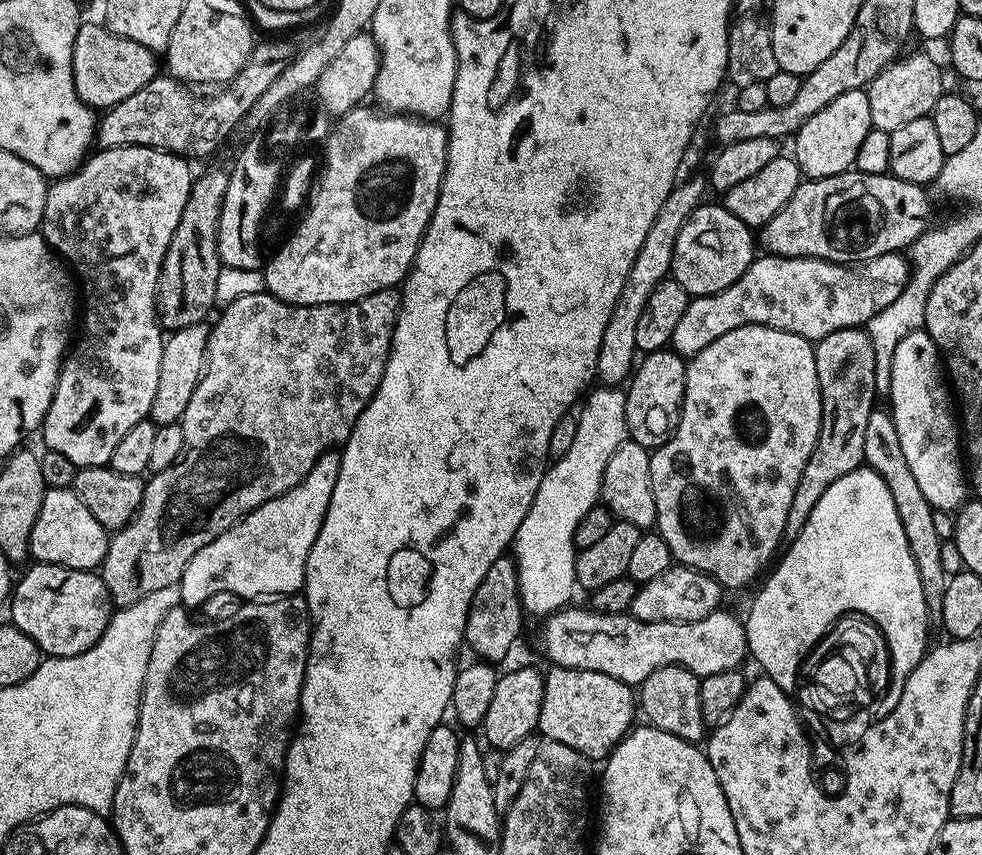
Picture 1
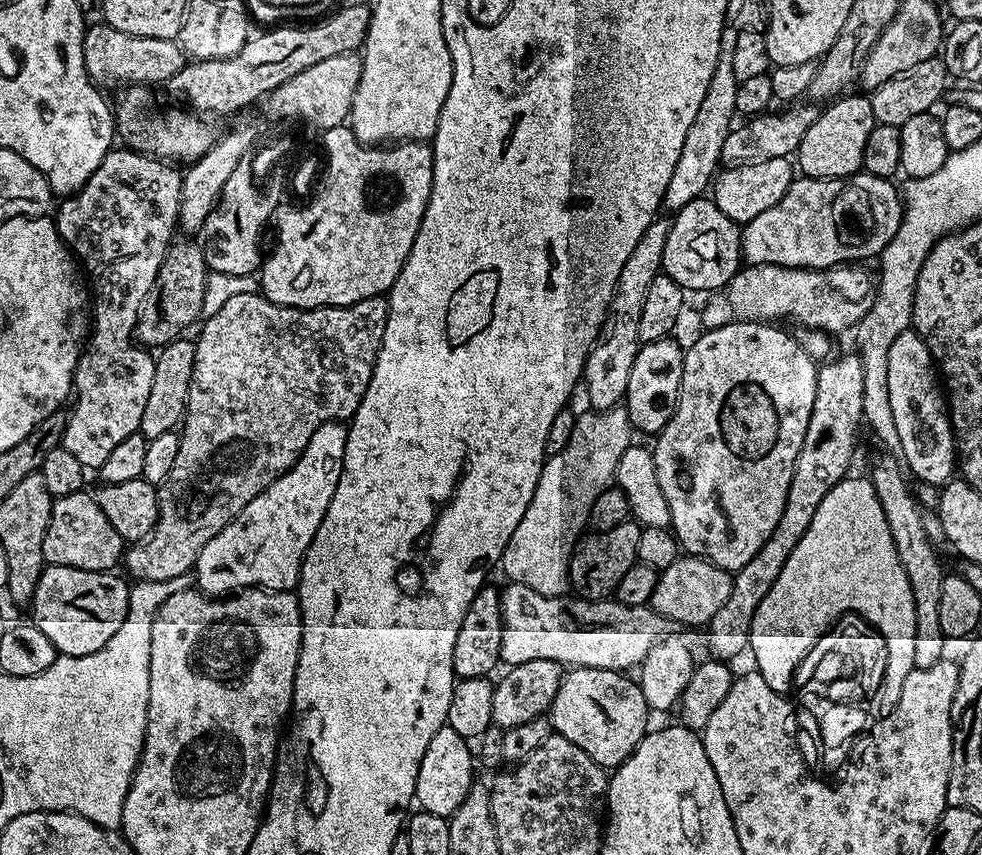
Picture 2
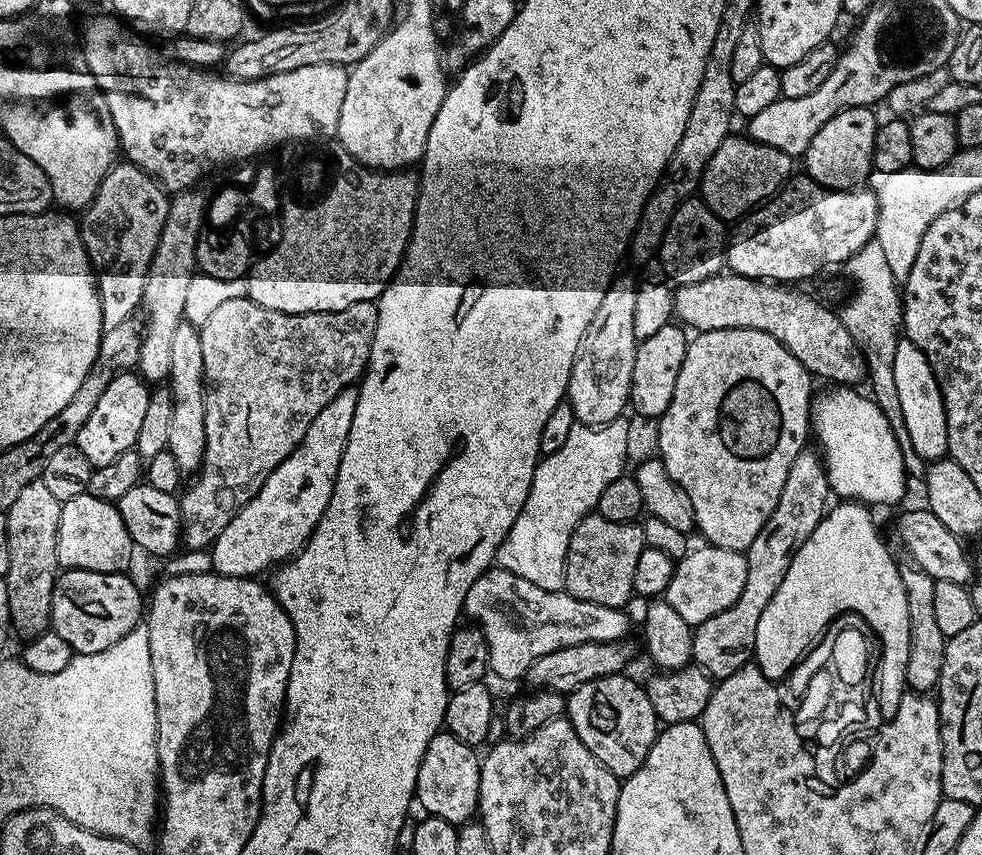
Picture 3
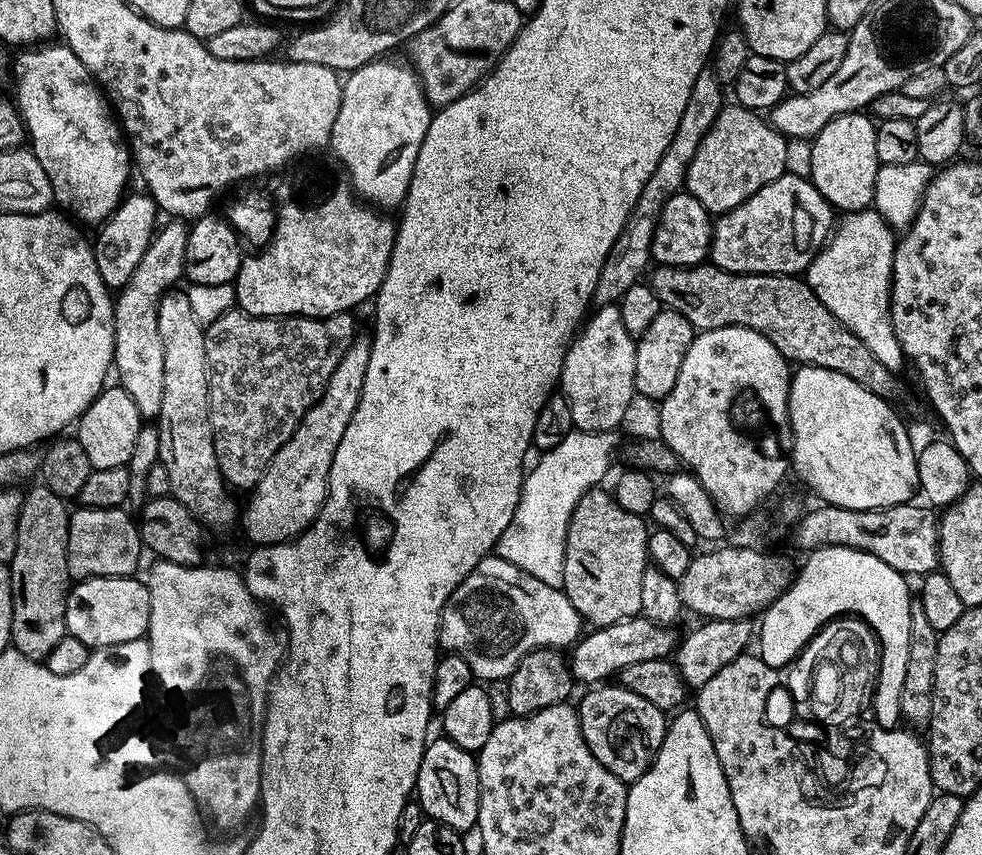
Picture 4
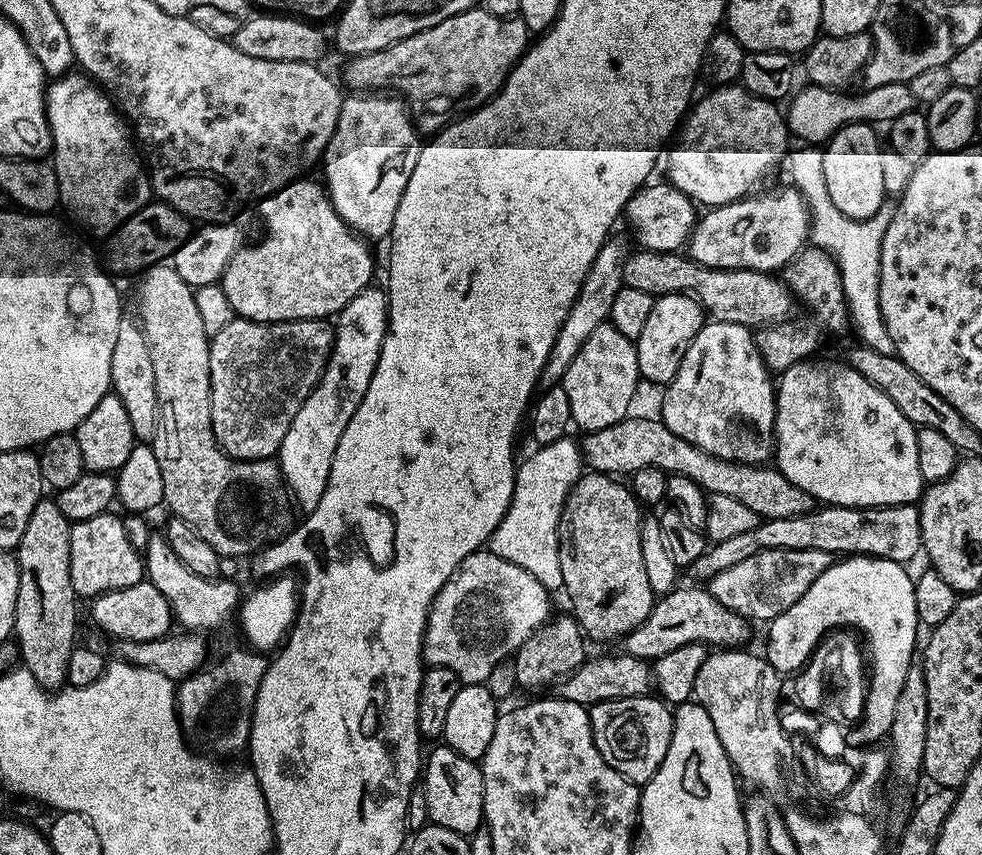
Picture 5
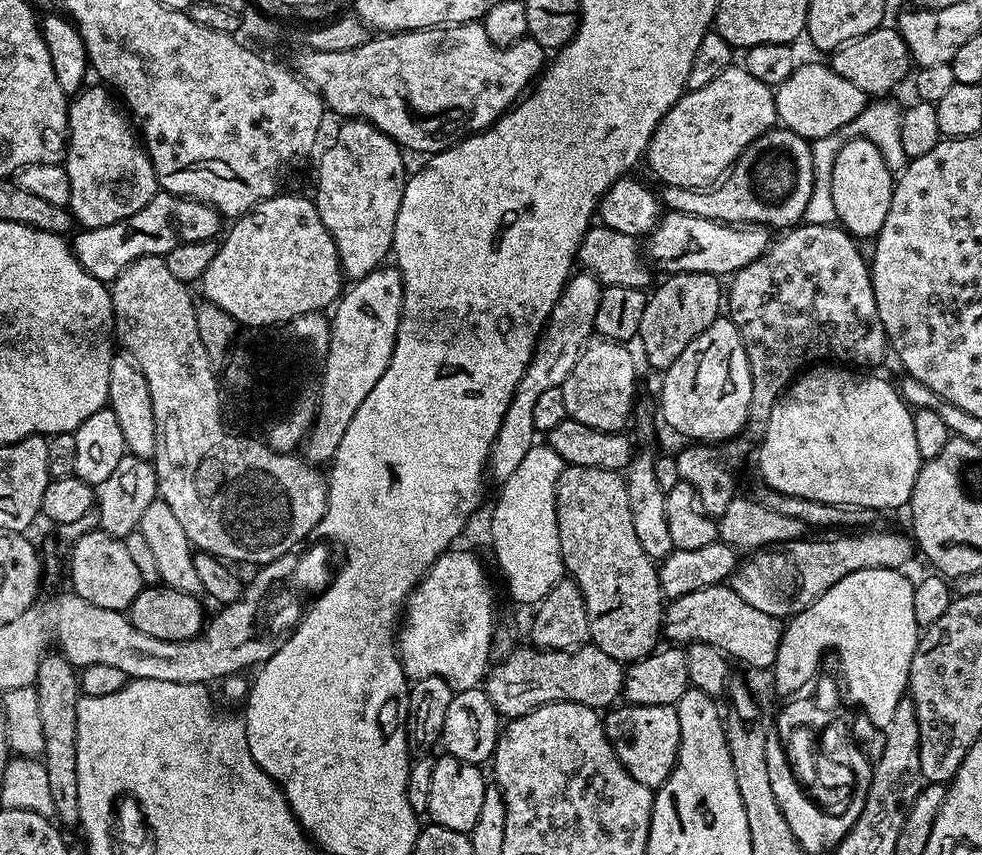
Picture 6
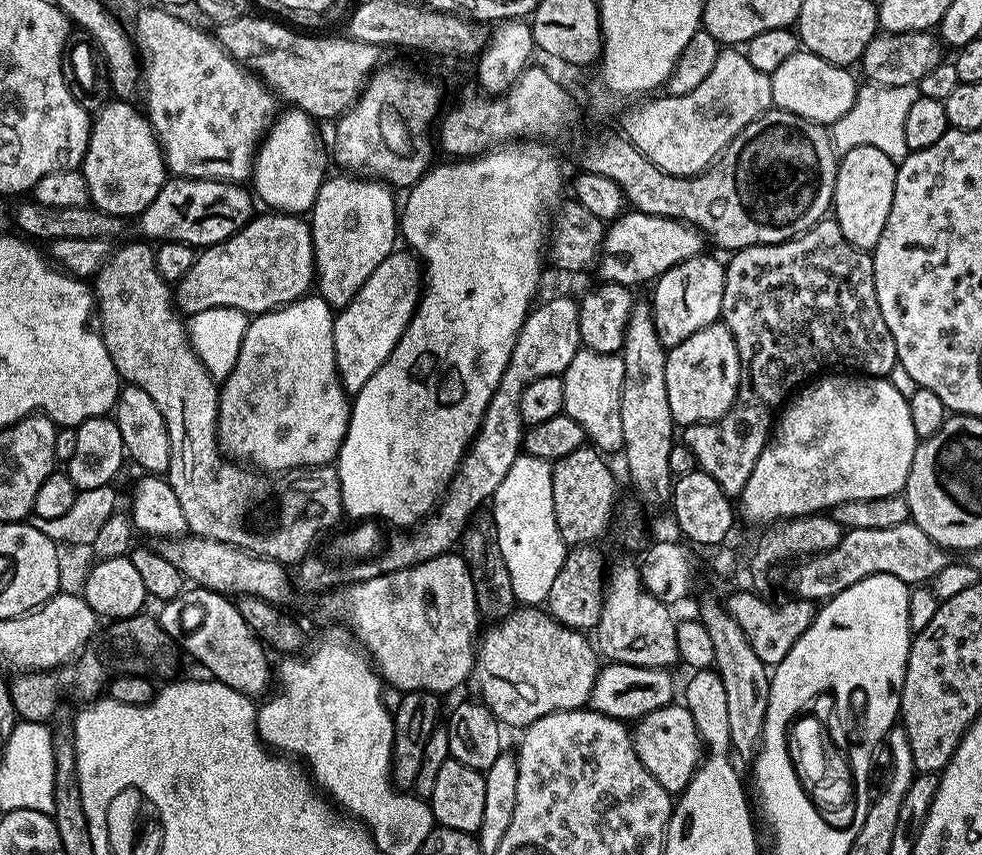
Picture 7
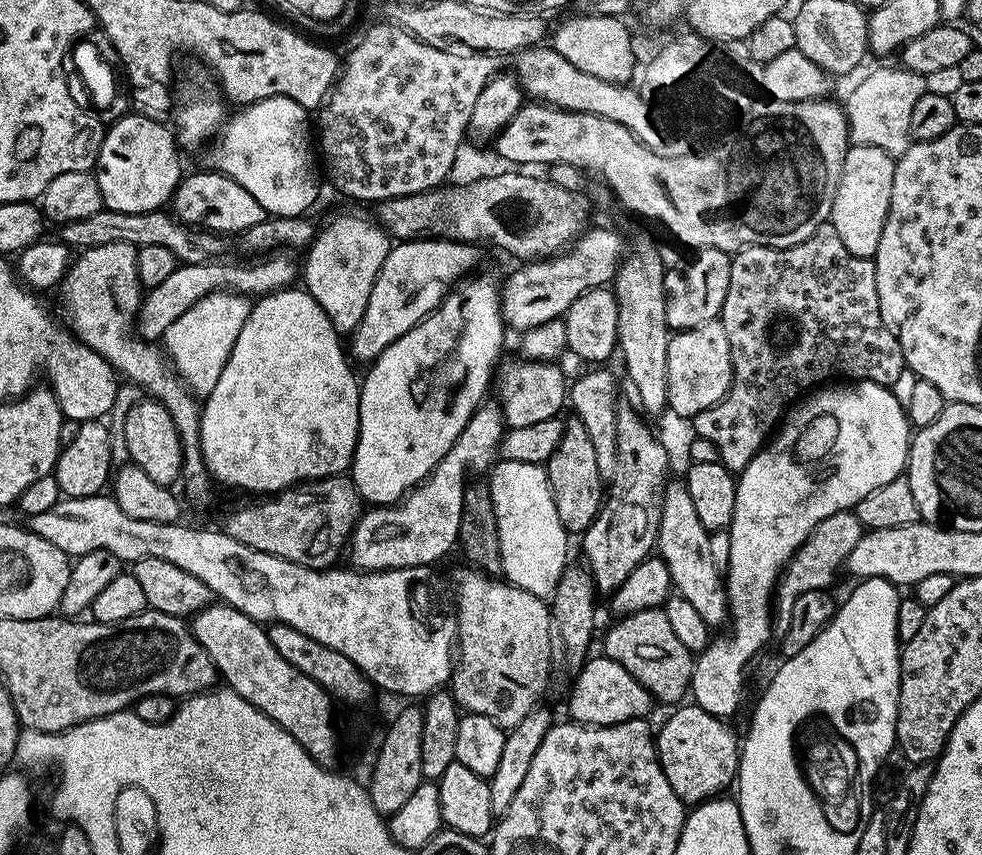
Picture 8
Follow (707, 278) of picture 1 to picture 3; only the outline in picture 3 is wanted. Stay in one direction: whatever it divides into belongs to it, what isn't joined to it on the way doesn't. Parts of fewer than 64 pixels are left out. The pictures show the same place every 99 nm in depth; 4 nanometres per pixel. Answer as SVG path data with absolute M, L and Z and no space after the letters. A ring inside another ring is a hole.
M693 198L682 201L674 218L670 218L670 226L660 244L658 261L660 260L661 266L664 267L663 275L673 285L679 286L690 282L702 282L702 278L710 278L725 271L726 232L724 236L724 228L726 228L725 221L716 216L714 210L707 208L703 199Z

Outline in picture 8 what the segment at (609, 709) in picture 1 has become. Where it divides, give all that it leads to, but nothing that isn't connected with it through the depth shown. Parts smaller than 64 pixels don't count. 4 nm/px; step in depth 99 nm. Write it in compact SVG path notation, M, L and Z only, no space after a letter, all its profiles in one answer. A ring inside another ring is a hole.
M695 702L677 707L668 721L655 733L656 753L662 774L670 781L674 794L686 806L703 804L705 800L719 797L733 787L740 771L741 741L727 728L725 721L714 714L706 714Z

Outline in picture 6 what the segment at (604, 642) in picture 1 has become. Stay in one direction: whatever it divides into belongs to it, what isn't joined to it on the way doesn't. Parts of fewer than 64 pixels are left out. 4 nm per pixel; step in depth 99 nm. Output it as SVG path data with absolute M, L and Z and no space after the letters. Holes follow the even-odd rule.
M449 550L428 569L428 575L408 595L398 628L400 665L409 681L440 676L456 692L477 687L490 671L492 636L496 633L496 596L492 593L492 580L480 560L472 552Z

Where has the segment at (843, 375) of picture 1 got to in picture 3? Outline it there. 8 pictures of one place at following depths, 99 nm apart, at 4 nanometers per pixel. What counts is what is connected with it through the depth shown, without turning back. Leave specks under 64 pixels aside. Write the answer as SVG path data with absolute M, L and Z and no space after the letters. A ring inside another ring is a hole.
M805 446L798 458L794 458L790 474L786 474L786 483L778 497L778 506L774 506L774 514L766 518L766 526L762 526L762 530L758 530L758 538L750 542L746 553L746 586L738 602L734 602L734 606L722 610L714 618L706 618L706 622L695 625L692 658L713 681L722 681L734 674L734 670L742 670L742 666L746 666L755 657L756 635L762 610L770 606L770 598L774 598L778 586L782 586L782 578L786 578L786 570L790 570L794 554L798 554L800 547L824 520L830 508L828 496L830 497L828 471L824 468L821 453L815 447Z

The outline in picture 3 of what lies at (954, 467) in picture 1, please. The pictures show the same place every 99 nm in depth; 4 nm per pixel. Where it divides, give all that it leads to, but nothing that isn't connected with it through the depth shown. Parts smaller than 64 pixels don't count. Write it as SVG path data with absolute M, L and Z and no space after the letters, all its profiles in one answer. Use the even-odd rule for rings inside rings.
M900 338L897 342L897 353L894 355L894 381L898 386L898 402L902 402L902 418L906 418L907 443L912 443L913 450L924 459L924 462L945 459L948 456L948 427L944 399L934 378L934 370L930 370L930 362L926 362L926 354L922 354L922 350L918 350L918 346L914 346L914 342L906 338Z

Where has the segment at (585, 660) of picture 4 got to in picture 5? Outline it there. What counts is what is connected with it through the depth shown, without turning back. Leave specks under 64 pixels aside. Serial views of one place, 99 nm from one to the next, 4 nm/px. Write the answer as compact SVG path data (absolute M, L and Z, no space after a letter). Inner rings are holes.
M677 586L659 597L652 605L646 622L623 636L622 651L634 658L655 662L662 658L662 654L670 654L670 650L678 650L678 646L687 644L723 646L725 649L747 645L744 643L748 640L749 621L734 610L722 606L722 602L711 596L707 587L696 587L700 588Z

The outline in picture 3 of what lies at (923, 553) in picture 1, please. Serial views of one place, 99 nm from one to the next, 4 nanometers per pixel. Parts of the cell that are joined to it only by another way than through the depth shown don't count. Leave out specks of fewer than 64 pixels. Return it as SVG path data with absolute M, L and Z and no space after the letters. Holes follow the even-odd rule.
M904 562L899 565L902 590L906 590L906 614L910 618L910 654L906 654L906 685L913 692L931 693L942 674L946 654L946 638L938 627L934 611L936 581L918 565Z

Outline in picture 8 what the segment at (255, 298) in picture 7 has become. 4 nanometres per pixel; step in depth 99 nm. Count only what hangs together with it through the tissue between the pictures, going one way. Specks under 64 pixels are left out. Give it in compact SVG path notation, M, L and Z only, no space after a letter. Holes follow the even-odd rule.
M276 250L263 258L249 259L252 260L249 264L244 260L228 260L229 258L207 260L201 264L180 264L174 270L174 274L169 274L160 285L147 289L146 295L141 299L140 312L136 315L137 336L149 342L159 341L164 332L170 330L170 326L174 326L174 322L178 322L178 318L182 318L182 314L186 314L186 310L190 310L190 306L194 306L194 302L206 298L211 292L240 292L249 298L259 298L268 295L269 292L278 292L282 288L289 287L295 281L292 280L295 276L297 279L298 264L297 261L295 264L288 256L291 255L287 251Z

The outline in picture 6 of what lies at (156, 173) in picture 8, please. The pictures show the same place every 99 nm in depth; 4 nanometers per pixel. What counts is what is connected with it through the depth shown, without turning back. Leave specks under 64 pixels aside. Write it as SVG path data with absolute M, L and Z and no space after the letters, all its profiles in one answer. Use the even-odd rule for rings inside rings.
M85 87L75 97L77 100L73 99L68 105L68 147L62 163L70 178L70 215L81 229L110 226L122 218L130 218L130 214L138 214L138 210L142 210L142 206L146 206L146 202L150 202L150 198L158 191L152 159L148 156L137 129L122 111L117 97L107 87L99 87Z

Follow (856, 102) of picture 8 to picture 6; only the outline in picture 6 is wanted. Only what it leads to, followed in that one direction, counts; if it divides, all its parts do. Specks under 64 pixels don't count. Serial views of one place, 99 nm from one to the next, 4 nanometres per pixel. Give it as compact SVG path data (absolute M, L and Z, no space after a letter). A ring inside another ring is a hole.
M880 98L875 102L865 103L862 114L858 114L858 118L854 118L846 126L840 127L832 135L826 135L825 138L811 141L811 157L814 160L815 168L815 188L811 192L810 202L807 203L807 208L804 211L807 223L824 225L833 224L837 221L836 211L834 210L832 172L834 162L838 158L838 153L842 150L842 147L846 146L846 142L852 140L869 140L870 142L874 142L874 146L878 146L878 150L889 168L896 170L901 167L900 134L896 130L888 132L888 116L892 116L892 118L899 117L902 108L901 105L891 104L890 101L891 99L888 98Z

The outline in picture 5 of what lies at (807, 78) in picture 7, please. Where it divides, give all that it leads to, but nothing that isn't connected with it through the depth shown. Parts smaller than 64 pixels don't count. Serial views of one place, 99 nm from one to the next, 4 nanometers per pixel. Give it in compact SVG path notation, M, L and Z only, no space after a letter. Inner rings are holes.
M898 82L864 88L857 96L843 96L845 94L843 91L815 86L804 86L804 89L798 92L787 101L788 131L795 139L797 136L800 139L798 141L807 142L812 146L823 145L828 137L834 135L844 124L877 122L876 120L890 122L917 107L917 102L910 94L907 84Z

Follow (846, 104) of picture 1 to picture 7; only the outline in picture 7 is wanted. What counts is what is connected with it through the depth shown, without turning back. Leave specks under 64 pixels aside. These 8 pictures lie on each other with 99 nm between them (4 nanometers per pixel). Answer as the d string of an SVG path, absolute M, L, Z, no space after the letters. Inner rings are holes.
M857 146L839 157L832 208L842 234L846 234L855 248L875 249L878 238L882 238L886 218L890 218L890 206L894 202L897 167L897 161L886 158L886 154L874 146Z

